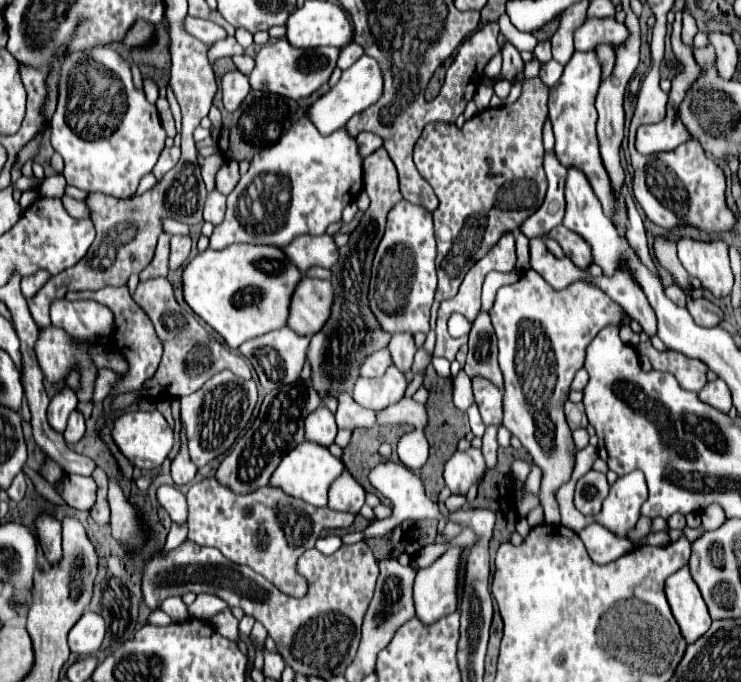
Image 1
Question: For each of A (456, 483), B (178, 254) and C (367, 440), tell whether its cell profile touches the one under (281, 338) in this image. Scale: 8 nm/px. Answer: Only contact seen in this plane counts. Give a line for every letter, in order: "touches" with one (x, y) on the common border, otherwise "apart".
A: apart
B: apart
C: apart

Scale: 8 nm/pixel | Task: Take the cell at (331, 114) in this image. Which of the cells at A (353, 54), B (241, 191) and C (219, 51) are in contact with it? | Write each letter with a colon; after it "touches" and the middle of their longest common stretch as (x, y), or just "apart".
A: touches (352, 63)
B: touches (318, 129)
C: apart

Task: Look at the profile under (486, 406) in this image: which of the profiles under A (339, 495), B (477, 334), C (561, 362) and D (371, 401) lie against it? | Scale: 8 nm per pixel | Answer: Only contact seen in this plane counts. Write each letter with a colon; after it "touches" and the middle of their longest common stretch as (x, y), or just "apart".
A: apart
B: touches (488, 380)
C: touches (502, 407)
D: apart

